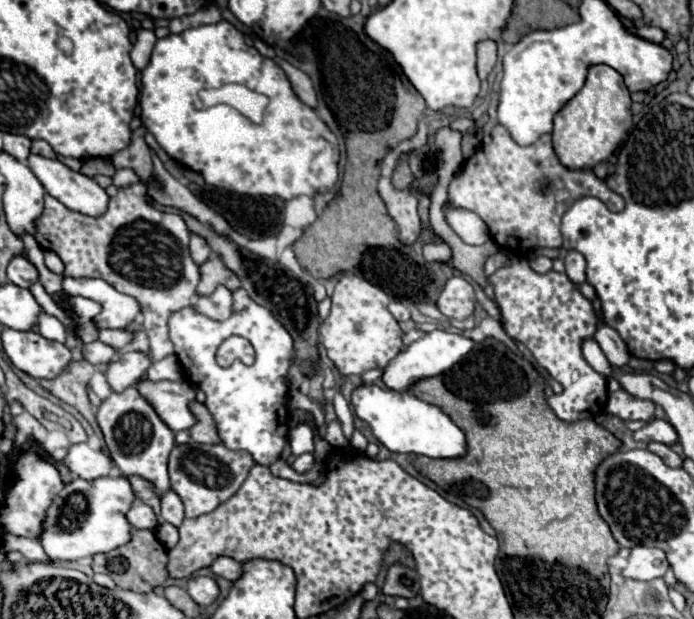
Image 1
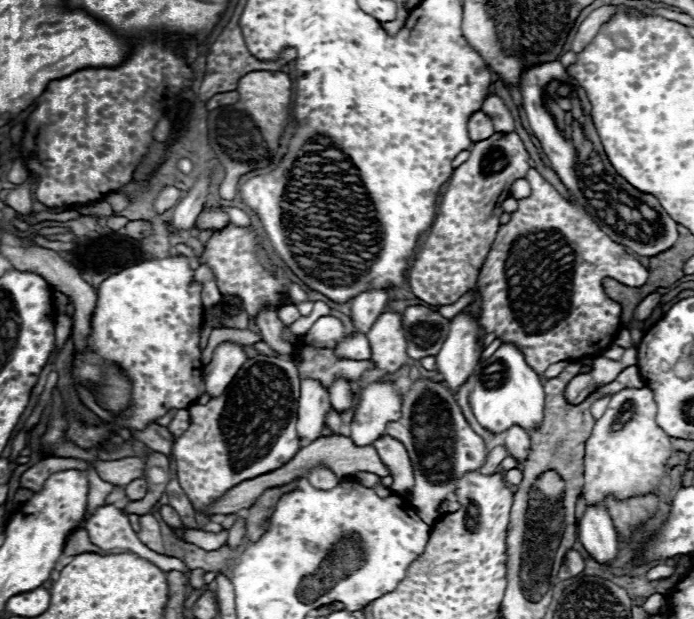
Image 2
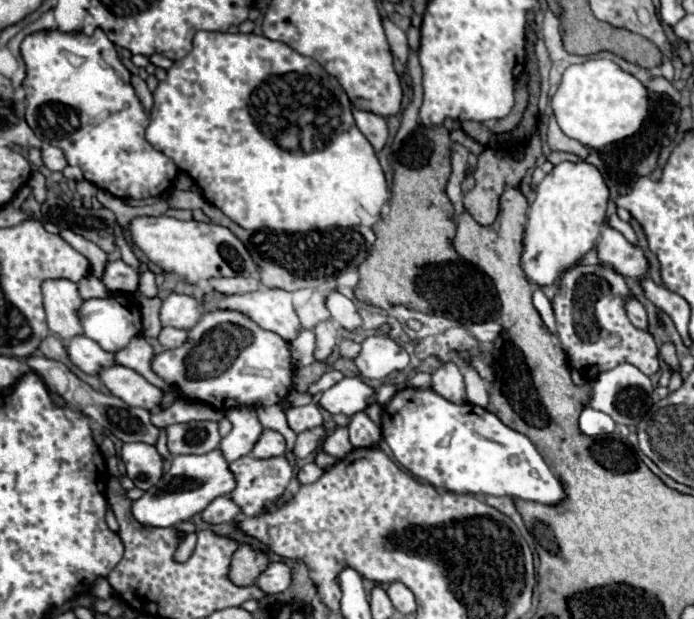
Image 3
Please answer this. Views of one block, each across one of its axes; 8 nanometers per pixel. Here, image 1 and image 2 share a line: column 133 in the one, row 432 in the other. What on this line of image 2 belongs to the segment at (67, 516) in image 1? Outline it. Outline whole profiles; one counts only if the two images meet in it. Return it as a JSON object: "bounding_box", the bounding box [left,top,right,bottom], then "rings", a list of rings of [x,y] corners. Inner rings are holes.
{"bounding_box":[470,344,546,434],"rings":[[[502,344],[474,370],[474,392],[470,394],[470,406],[478,424],[492,434],[506,432],[514,424],[528,432],[538,430],[544,418],[544,404],[546,394],[540,376],[526,364],[522,352],[512,344]]]}

